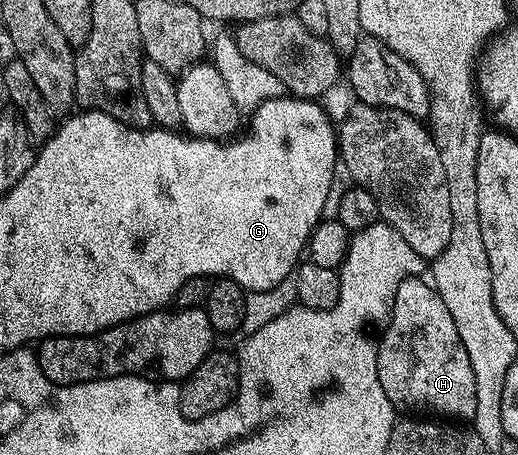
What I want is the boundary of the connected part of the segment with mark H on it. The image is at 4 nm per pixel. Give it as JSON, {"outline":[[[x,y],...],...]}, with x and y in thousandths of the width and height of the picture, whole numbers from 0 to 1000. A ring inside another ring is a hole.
{"outline":[[[824,611],[780,613],[768,626],[747,712],[730,745],[726,800],[730,837],[737,837],[737,855],[759,895],[797,895],[803,908],[836,903],[842,916],[882,912],[888,925],[917,923],[923,873],[907,785],[900,785],[869,679],[861,679]]]}

